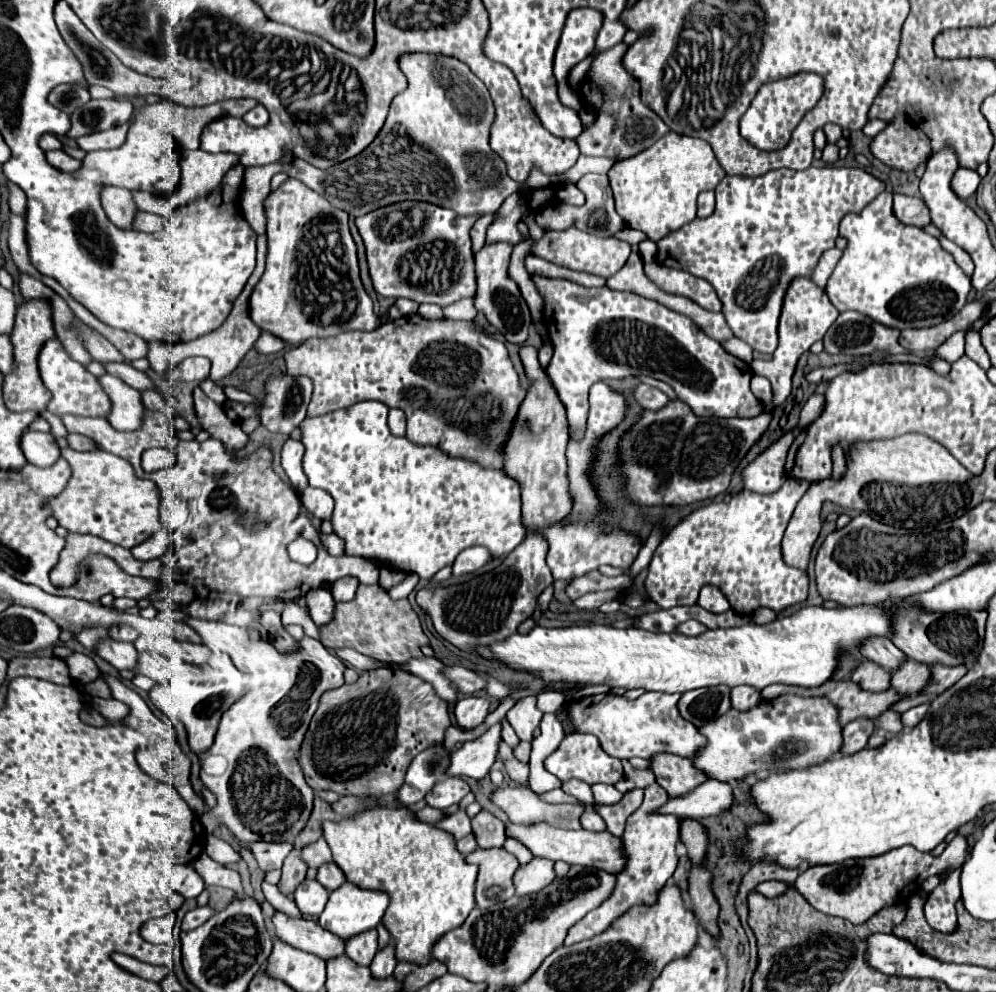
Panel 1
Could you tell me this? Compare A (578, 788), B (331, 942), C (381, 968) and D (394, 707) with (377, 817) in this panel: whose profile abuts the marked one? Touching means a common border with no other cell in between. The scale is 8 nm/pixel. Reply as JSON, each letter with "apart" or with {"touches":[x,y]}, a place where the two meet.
{"A":"apart","B":"apart","C":{"touches":[394,950]},"D":{"touches":[374,797]}}

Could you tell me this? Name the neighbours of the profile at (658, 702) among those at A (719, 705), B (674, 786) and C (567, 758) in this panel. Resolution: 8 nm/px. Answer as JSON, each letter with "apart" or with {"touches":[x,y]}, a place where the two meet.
{"A":{"touches":[684,717]},"B":{"touches":[673,754]},"C":{"touches":[599,742]}}

